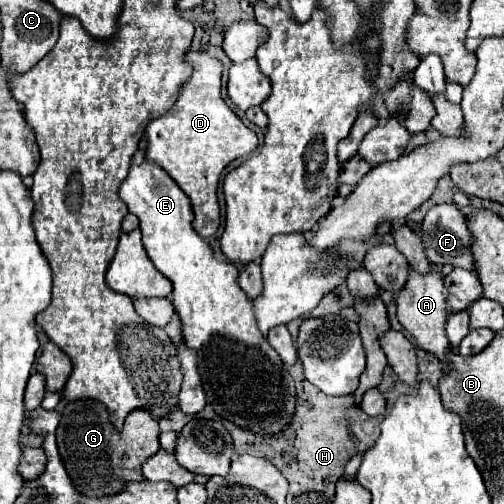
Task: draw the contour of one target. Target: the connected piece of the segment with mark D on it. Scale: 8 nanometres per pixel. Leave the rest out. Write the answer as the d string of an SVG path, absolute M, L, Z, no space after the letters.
M187 53L185 61L193 65L193 75L181 85L177 103L149 123L145 157L159 163L187 193L195 213L195 231L207 239L219 229L219 177L231 161L257 149L257 135L243 125L221 97L221 61L205 53Z

